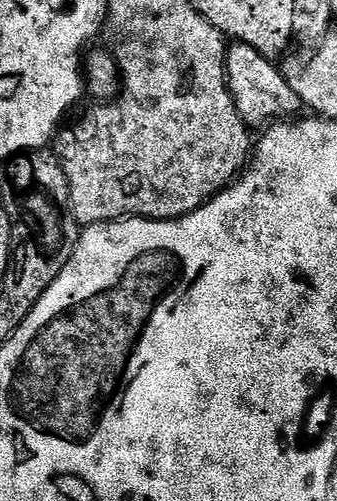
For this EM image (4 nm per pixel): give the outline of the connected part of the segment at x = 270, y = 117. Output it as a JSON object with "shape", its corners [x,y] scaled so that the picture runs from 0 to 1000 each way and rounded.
{"shape":[[[727,82],[682,88],[668,100],[668,164],[680,168],[680,186],[691,192],[691,204],[709,222],[709,230],[742,253],[786,248],[795,251],[810,246],[795,246],[795,242],[810,242],[819,234],[858,234],[866,226],[896,224],[893,196],[881,192],[881,184],[869,180],[869,172],[852,154],[843,154],[810,130],[819,128],[801,116],[783,114],[769,102],[757,102],[757,94],[733,94]]]}

